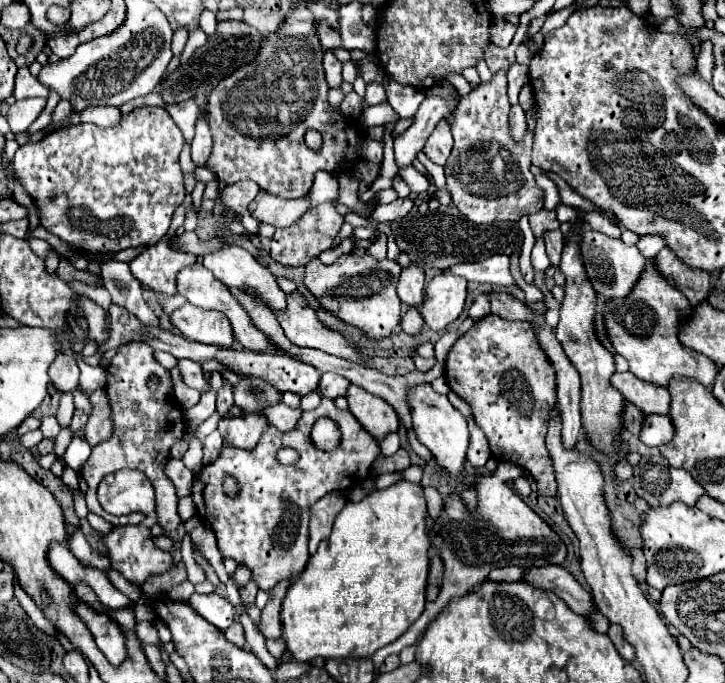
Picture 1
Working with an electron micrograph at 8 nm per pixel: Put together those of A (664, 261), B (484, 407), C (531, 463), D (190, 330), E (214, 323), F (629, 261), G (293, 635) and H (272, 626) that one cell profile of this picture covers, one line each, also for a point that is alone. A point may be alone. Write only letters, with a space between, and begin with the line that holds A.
A
B C
D E
F
G
H

